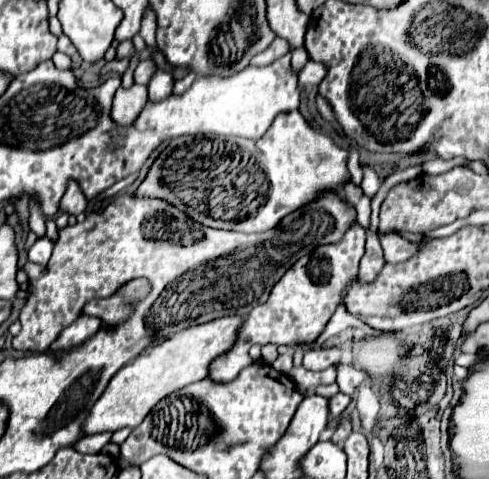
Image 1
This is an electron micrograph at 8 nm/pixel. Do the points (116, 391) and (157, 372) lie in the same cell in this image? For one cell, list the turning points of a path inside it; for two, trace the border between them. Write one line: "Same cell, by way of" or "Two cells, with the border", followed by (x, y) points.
Same cell, by way of (136, 384)

